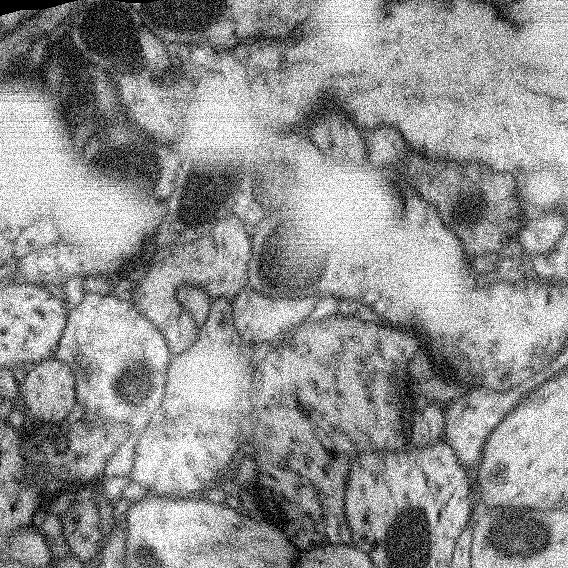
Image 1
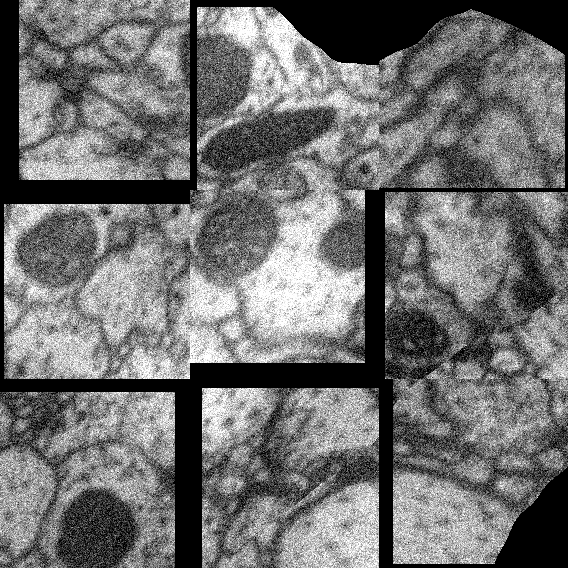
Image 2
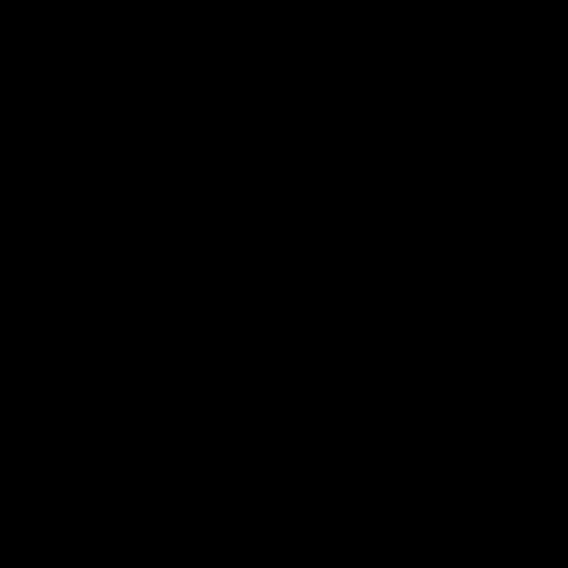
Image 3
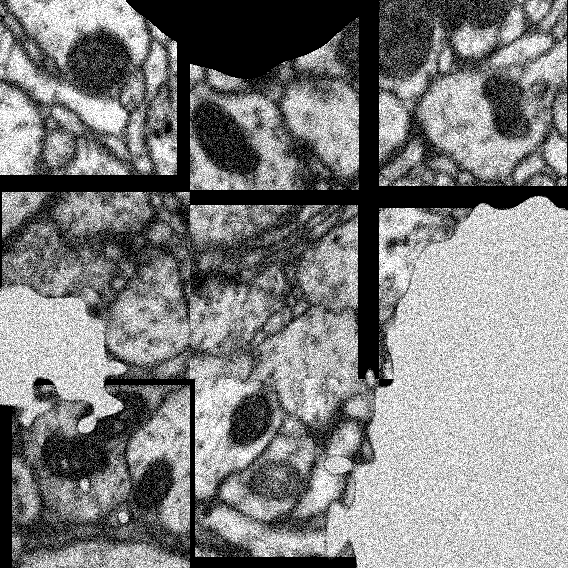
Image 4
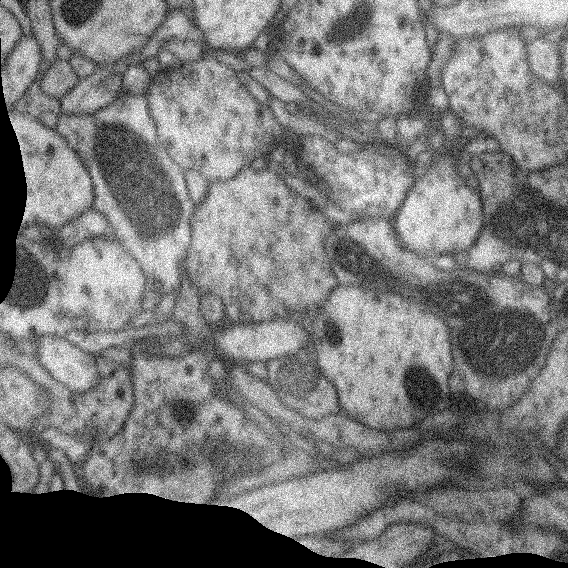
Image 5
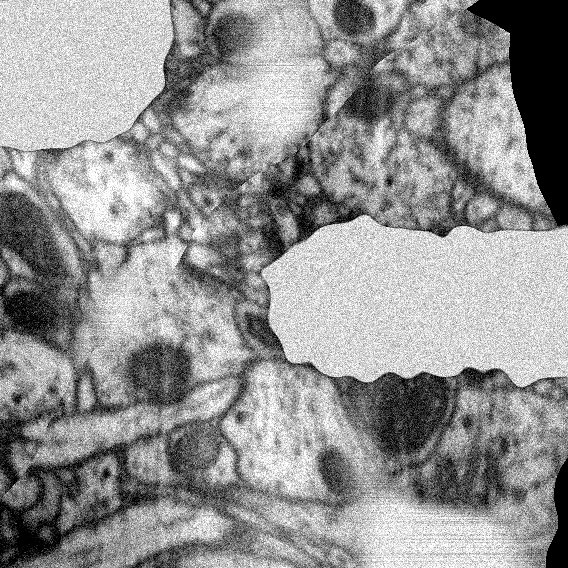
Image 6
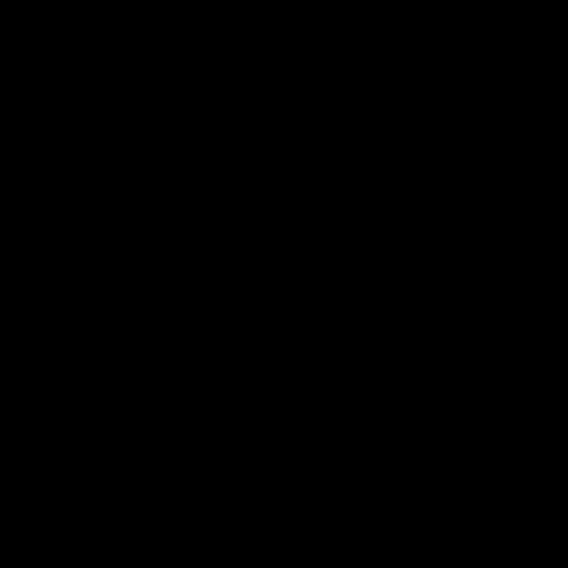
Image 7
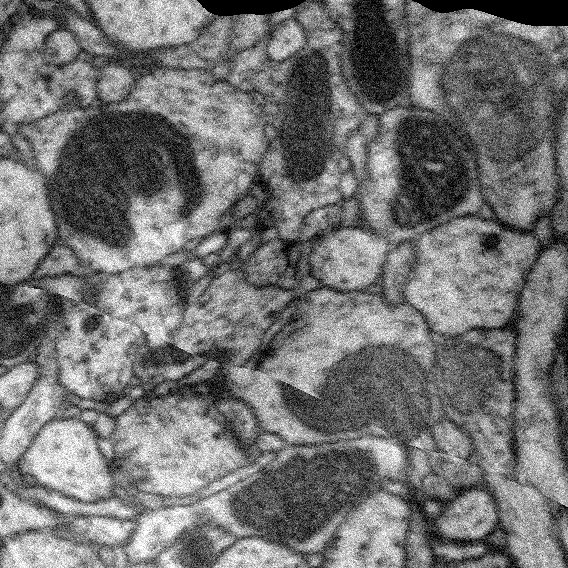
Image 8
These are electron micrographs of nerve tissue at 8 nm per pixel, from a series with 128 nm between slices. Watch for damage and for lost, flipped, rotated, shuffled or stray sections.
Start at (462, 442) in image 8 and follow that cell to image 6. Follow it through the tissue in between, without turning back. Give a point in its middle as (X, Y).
(146, 461)

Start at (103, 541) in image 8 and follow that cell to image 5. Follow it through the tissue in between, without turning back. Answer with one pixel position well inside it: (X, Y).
(100, 86)

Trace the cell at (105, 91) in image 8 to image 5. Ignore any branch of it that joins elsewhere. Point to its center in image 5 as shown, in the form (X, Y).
(539, 54)

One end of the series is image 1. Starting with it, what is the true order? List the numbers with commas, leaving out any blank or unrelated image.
1, 2, 4, 5, 6, 8

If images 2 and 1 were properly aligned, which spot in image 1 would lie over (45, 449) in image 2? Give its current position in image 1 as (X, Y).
(313, 533)

